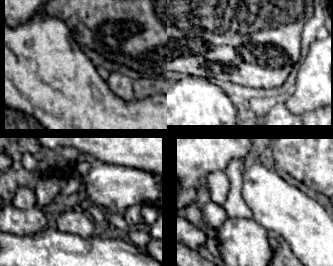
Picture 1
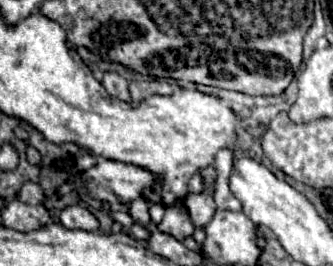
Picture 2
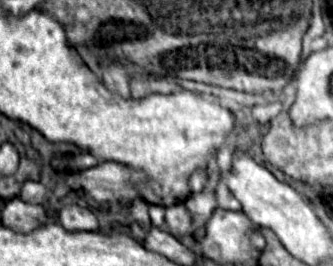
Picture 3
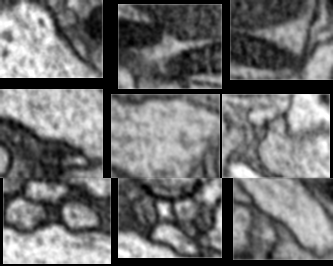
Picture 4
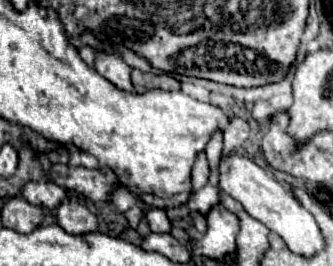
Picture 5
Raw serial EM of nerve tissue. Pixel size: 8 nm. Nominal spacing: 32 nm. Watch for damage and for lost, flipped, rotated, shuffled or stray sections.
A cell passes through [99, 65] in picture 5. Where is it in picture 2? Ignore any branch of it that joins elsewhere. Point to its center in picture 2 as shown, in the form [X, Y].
[117, 86]

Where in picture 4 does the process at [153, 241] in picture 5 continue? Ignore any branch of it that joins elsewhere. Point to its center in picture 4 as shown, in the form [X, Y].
[169, 233]

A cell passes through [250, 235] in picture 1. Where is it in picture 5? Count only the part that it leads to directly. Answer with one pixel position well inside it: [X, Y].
[221, 239]

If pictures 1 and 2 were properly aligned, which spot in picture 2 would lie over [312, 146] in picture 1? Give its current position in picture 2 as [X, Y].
[302, 140]

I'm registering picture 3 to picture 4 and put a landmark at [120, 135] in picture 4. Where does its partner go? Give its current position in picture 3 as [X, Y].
[123, 130]

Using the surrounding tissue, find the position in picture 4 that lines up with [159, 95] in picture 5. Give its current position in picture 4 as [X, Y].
[156, 100]

